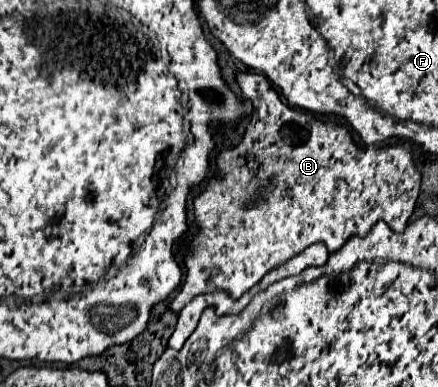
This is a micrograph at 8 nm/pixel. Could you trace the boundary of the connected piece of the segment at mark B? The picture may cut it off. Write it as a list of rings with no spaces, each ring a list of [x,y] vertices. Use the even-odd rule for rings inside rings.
[[[239,74],[237,82],[255,110],[255,118],[249,122],[247,128],[247,134],[253,138],[253,162],[245,164],[245,168],[253,170],[253,174],[237,174],[229,182],[209,184],[205,194],[195,198],[195,202],[211,202],[195,204],[197,220],[223,222],[217,222],[217,226],[199,232],[193,252],[185,258],[185,282],[169,304],[173,312],[179,312],[193,296],[213,290],[225,290],[233,298],[239,298],[243,292],[255,286],[267,270],[283,264],[313,242],[323,242],[329,252],[335,252],[345,244],[349,236],[365,236],[377,220],[387,222],[387,226],[395,232],[403,232],[419,196],[421,174],[413,164],[413,152],[409,144],[397,144],[387,148],[359,148],[345,126],[317,120],[317,116],[311,112],[301,112],[297,108],[287,106],[261,74]],[[227,220],[249,220],[249,226],[245,224],[243,234],[231,230],[231,238],[223,238],[223,226]]]

